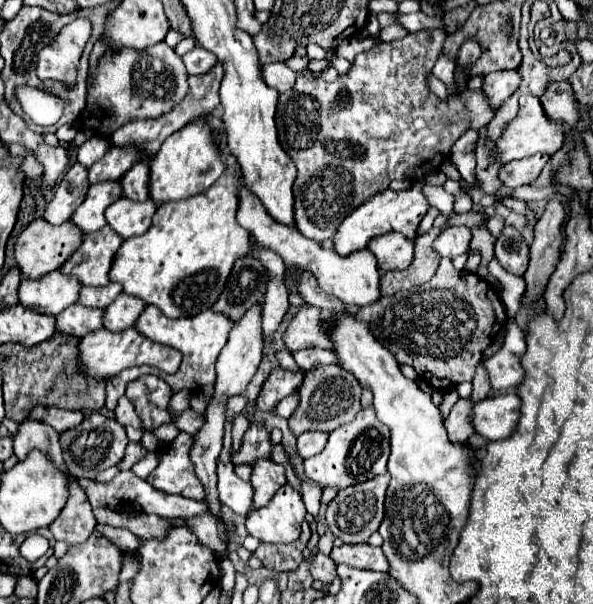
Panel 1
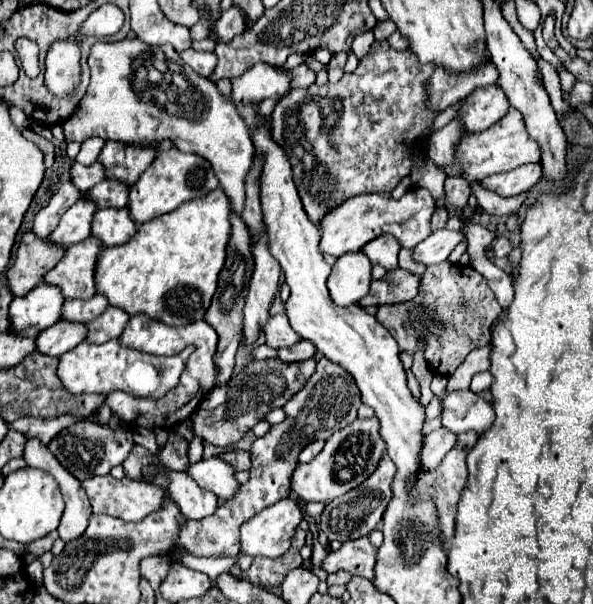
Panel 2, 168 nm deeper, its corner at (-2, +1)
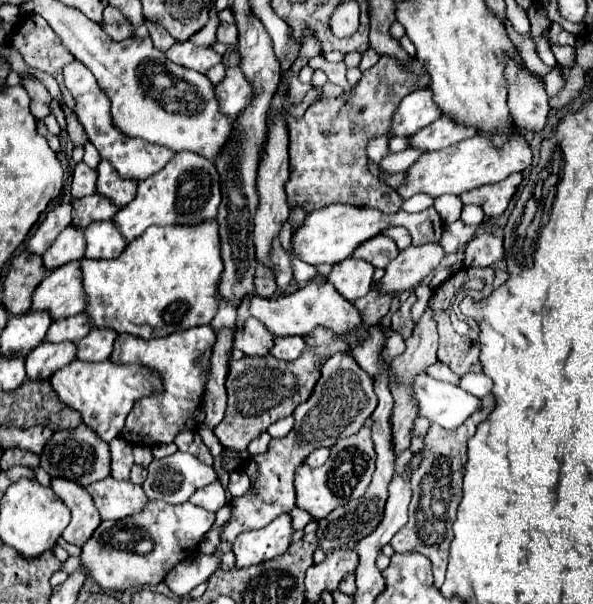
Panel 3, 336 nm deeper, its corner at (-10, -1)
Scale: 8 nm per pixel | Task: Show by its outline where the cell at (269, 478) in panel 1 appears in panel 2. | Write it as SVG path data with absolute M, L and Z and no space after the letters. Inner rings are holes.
M329 358L317 360L315 374L307 380L307 384L283 406L287 418L273 426L263 438L257 438L251 446L251 478L247 484L239 488L235 498L227 500L217 508L215 514L201 520L185 520L179 528L175 546L177 550L185 550L191 556L217 558L219 554L237 556L241 550L239 528L243 522L259 514L263 508L283 500L291 492L291 476L297 468L297 456L303 446L315 440L327 440L335 430L345 428L357 418L357 408L361 406L361 394L355 386L355 380L347 370L335 366Z

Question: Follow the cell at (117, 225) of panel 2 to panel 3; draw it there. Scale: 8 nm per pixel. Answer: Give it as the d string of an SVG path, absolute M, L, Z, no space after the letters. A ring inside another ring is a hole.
M99 222L99 224L89 224L85 228L85 258L101 260L101 258L117 258L125 250L125 240L119 236L119 230L115 228L113 222Z

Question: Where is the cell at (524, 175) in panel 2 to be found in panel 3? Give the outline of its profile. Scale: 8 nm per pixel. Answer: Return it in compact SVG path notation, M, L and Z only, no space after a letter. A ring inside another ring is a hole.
M511 174L501 182L487 184L471 192L465 192L461 196L461 202L481 206L485 216L499 216L509 206L509 200L515 194L515 188L519 186L519 182L521 182L521 174Z

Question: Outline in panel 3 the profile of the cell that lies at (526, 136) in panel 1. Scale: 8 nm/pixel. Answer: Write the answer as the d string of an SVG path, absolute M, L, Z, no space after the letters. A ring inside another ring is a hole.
M519 134L511 136L511 144L507 144L503 152L495 152L495 148L487 144L487 140L479 140L477 136L473 136L469 140L453 144L451 148L445 148L443 152L423 154L411 168L405 170L405 184L397 188L397 194L401 196L401 200L407 200L419 192L429 194L431 198L437 198L441 194L461 196L463 192L485 184L495 184L513 172L525 170L531 164L531 158L531 150Z

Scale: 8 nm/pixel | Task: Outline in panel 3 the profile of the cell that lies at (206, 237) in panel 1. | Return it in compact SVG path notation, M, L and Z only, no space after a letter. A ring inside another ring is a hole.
M211 220L211 224L203 224L203 228L147 228L143 232L143 236L139 240L133 240L131 244L127 244L125 252L115 258L115 260L87 260L81 258L81 272L83 272L83 290L85 290L85 314L91 322L93 328L111 328L117 334L131 334L131 336L139 336L143 340L151 340L151 338L161 338L167 334L173 334L177 330L187 330L193 326L201 326L201 324L209 324L211 316L215 316L215 288L219 284L221 272L223 272L223 262L219 256L219 238L217 238L217 222Z

